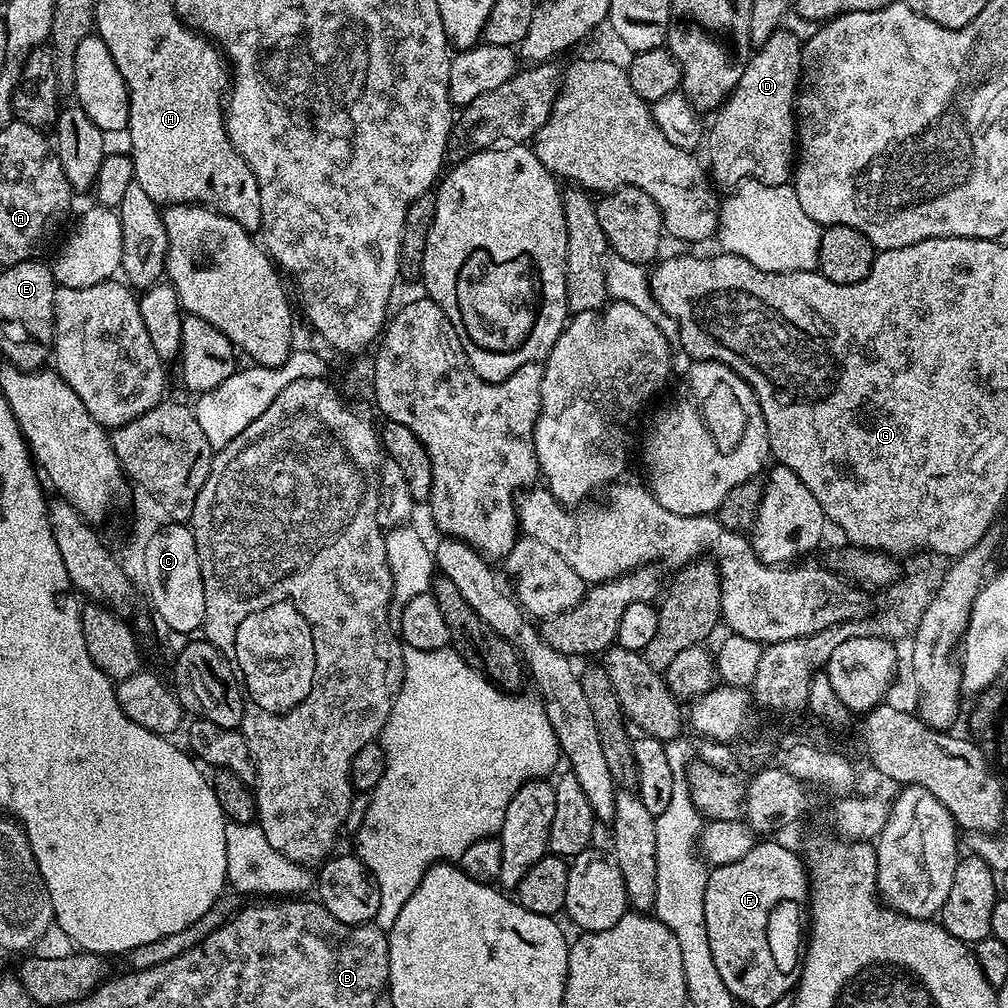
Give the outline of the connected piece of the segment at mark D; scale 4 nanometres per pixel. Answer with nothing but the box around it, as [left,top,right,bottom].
[710,30,802,189]

